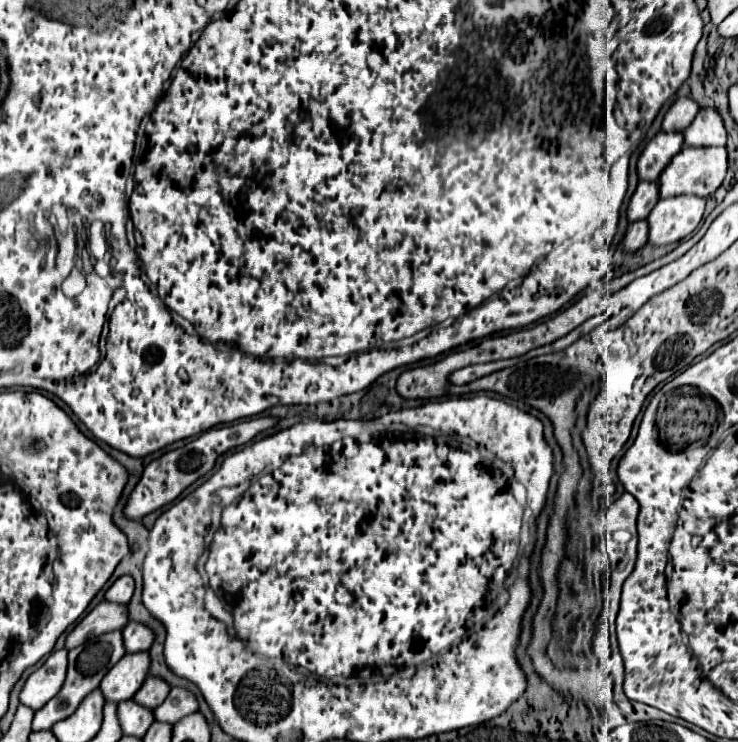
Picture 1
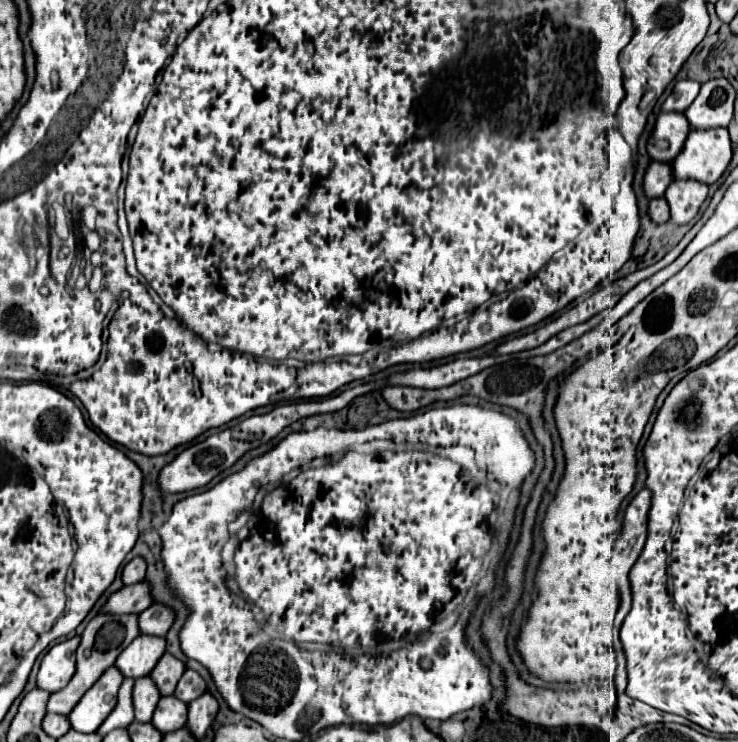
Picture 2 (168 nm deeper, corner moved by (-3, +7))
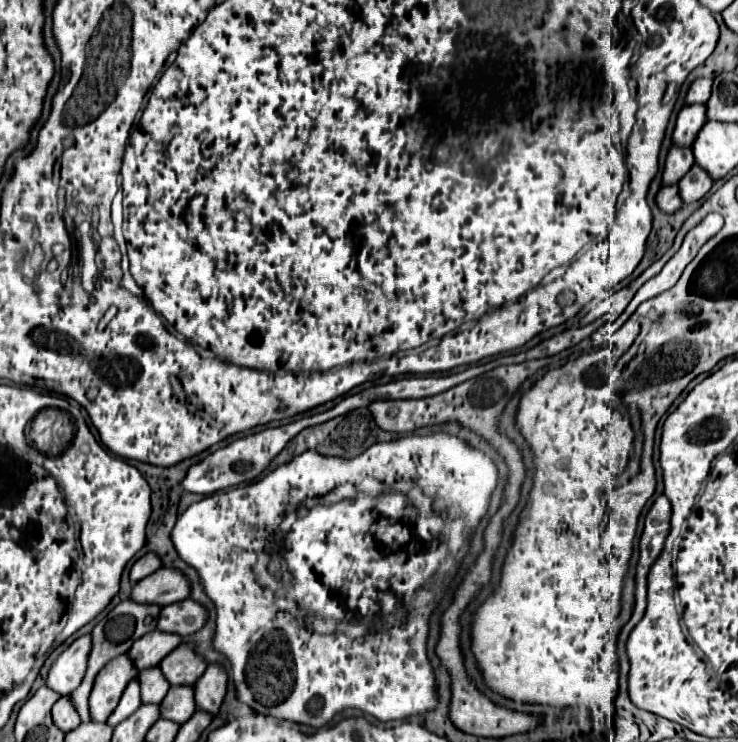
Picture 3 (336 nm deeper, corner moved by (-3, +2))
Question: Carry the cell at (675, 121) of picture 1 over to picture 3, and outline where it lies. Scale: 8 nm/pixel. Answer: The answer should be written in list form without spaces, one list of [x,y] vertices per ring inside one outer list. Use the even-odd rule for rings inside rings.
[[[696,79],[686,95],[686,105],[692,103],[706,103],[708,95],[712,95],[712,81],[714,79]]]

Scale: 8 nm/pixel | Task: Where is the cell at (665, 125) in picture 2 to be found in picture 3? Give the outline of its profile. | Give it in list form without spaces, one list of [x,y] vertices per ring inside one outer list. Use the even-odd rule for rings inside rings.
[[[686,105],[676,119],[676,127],[672,133],[672,141],[674,145],[692,145],[692,141],[696,139],[696,133],[700,131],[700,125],[704,125],[708,119],[704,117],[706,109],[704,105]]]

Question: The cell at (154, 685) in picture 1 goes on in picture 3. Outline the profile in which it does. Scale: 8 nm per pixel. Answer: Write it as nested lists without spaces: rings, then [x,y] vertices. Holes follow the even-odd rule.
[[[182,643],[170,655],[160,661],[160,669],[170,681],[170,685],[194,685],[198,677],[206,671],[208,663],[194,651],[194,645]],[[186,673],[186,679],[184,679]]]

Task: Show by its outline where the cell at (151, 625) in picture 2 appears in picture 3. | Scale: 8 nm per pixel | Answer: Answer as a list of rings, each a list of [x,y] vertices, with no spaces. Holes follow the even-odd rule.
[[[184,599],[162,609],[158,619],[158,629],[186,637],[200,631],[206,619],[208,619],[208,611],[204,605],[200,605],[194,599]]]

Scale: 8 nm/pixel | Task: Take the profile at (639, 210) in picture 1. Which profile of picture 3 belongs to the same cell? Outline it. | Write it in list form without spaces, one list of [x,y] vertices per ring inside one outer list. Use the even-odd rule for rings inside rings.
[[[672,147],[666,157],[662,185],[674,185],[676,181],[680,181],[680,177],[684,177],[684,173],[692,169],[692,165],[694,165],[692,147]]]

